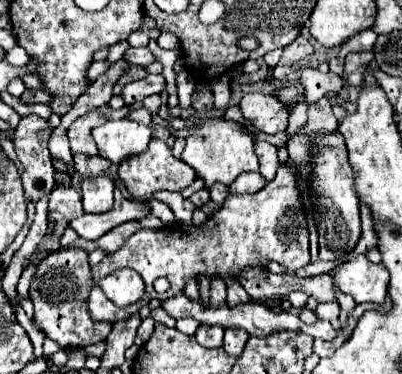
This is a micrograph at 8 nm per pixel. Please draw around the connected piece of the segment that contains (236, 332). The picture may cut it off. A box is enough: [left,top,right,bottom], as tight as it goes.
[224,327,248,357]

